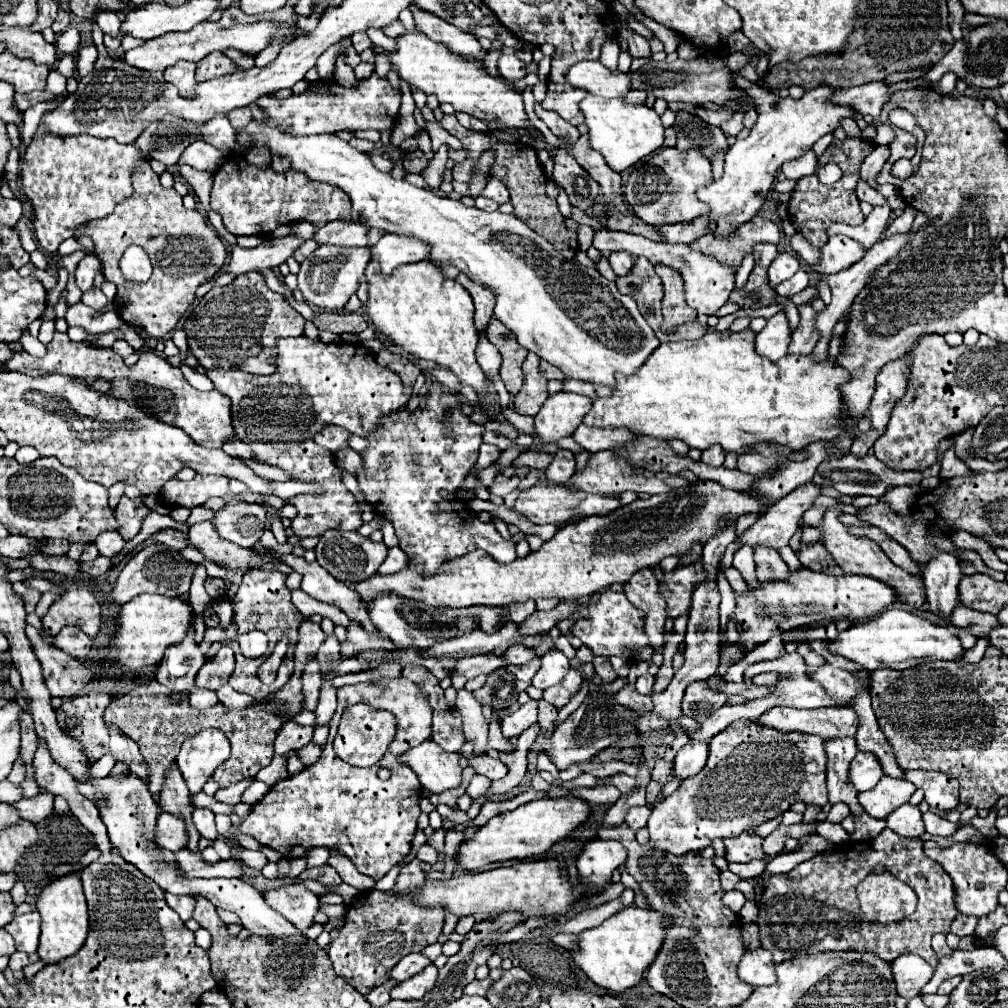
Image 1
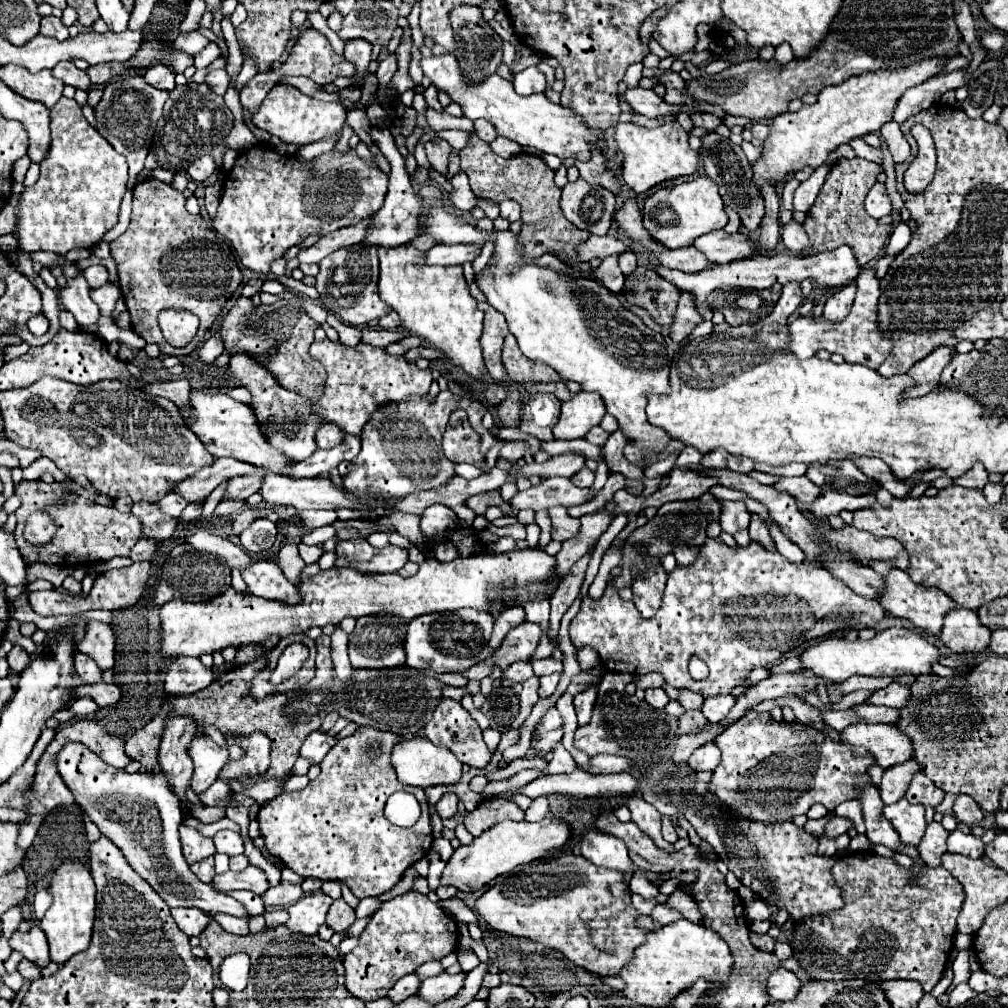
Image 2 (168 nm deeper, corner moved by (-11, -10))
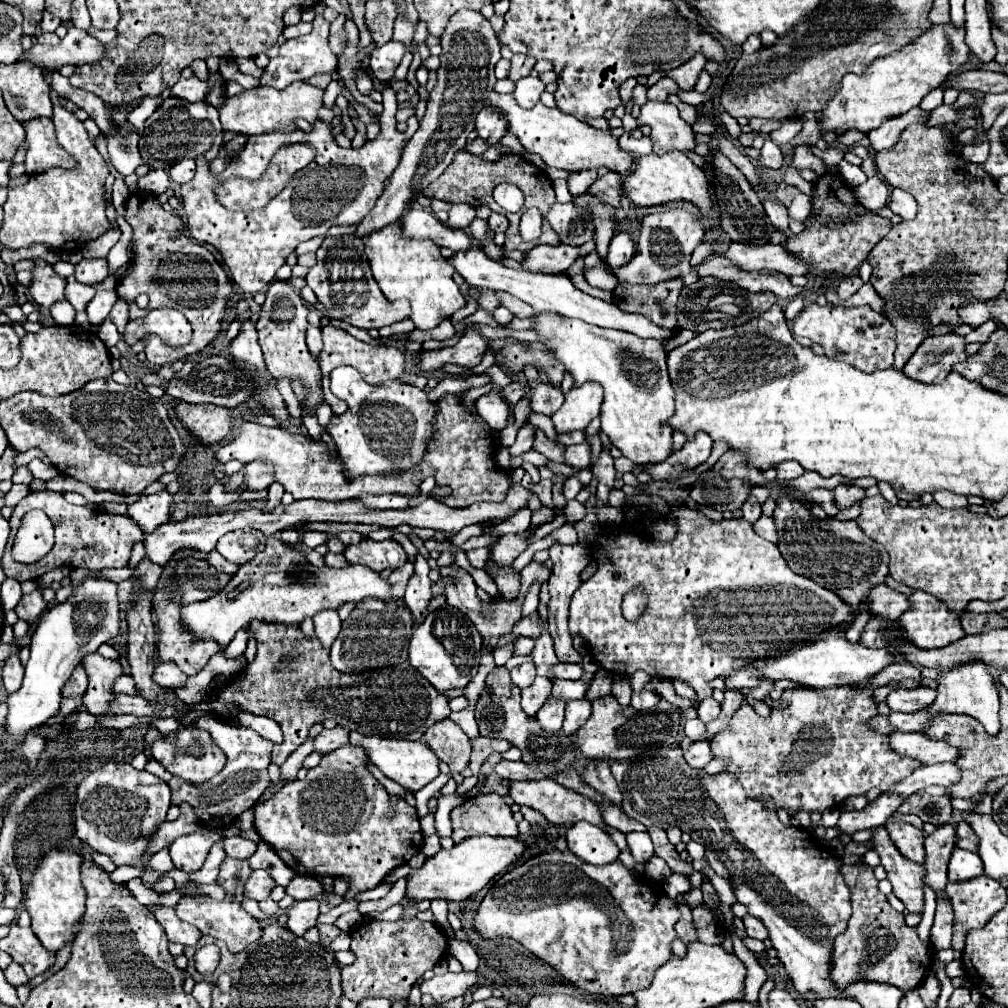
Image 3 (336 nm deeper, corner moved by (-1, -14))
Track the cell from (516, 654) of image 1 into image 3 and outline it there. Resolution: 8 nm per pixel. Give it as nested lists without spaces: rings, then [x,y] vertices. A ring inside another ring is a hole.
[[[555,664],[551,668],[555,678],[569,678],[569,680],[579,680],[583,674],[583,666],[581,664]]]

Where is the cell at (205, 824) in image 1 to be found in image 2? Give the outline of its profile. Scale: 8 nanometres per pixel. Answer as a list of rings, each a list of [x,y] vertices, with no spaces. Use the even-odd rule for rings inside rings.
[[[219,830],[215,834],[213,842],[217,846],[217,852],[225,852],[229,856],[237,856],[237,854],[243,854],[245,852],[241,834],[239,832],[233,832],[233,830]]]

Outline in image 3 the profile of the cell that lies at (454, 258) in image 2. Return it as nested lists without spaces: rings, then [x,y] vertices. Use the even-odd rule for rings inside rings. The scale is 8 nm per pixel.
[[[477,246],[469,248],[469,250],[461,250],[455,252],[451,258],[447,258],[447,262],[467,280],[469,286],[481,286],[481,288],[493,288],[493,290],[505,290],[509,294],[513,294],[515,298],[531,304],[537,312],[543,310],[551,310],[557,314],[563,314],[567,318],[579,318],[583,322],[595,324],[595,326],[605,326],[605,328],[617,328],[617,330],[625,330],[625,332],[633,332],[641,338],[657,338],[657,340],[665,340],[675,336],[675,332],[665,330],[655,326],[653,322],[649,322],[645,316],[641,314],[627,314],[623,310],[619,310],[615,304],[603,302],[599,298],[593,298],[585,292],[581,292],[579,288],[573,286],[571,278],[565,274],[539,274],[539,272],[527,272],[527,270],[513,270],[507,268],[501,262],[491,260],[489,256],[485,256],[483,250],[479,250]]]

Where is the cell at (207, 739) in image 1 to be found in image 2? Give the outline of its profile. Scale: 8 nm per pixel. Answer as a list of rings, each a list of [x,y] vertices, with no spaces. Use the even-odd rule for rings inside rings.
[[[195,734],[195,738],[187,746],[187,754],[195,764],[193,778],[191,778],[191,790],[195,794],[205,792],[217,780],[217,774],[229,760],[227,746],[215,744],[205,734]]]

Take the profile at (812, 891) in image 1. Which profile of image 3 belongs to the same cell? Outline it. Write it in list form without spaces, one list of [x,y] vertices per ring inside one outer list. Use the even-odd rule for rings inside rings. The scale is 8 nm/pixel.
[[[865,862],[841,868],[841,876],[851,890],[853,914],[847,922],[847,930],[837,936],[831,952],[831,982],[837,988],[847,988],[855,982],[881,982],[897,986],[903,992],[915,990],[933,968],[933,954],[929,946],[921,942],[915,928],[905,924],[905,916],[891,910],[887,896],[879,892],[873,868]]]

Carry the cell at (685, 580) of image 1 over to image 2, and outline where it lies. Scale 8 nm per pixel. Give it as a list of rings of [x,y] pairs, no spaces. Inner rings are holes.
[[[707,538],[691,566],[675,566],[675,570],[669,572],[663,604],[653,618],[641,618],[633,602],[621,600],[617,588],[607,586],[599,600],[593,600],[591,596],[583,598],[581,610],[573,618],[569,632],[575,648],[595,648],[603,666],[611,672],[629,672],[637,676],[661,672],[671,686],[687,688],[703,698],[709,698],[729,694],[741,684],[753,666],[769,668],[771,664],[779,662],[777,658],[793,650],[791,642],[809,642],[855,624],[873,628],[873,624],[883,620],[883,616],[885,612],[877,600],[867,600],[855,594],[843,580],[835,578],[821,564],[813,564],[809,560],[799,564],[789,562],[777,550],[765,550],[755,540],[751,540],[747,548],[729,548],[721,538]],[[691,656],[701,658],[709,666],[709,676],[705,680],[697,682],[691,678],[687,670]]]

